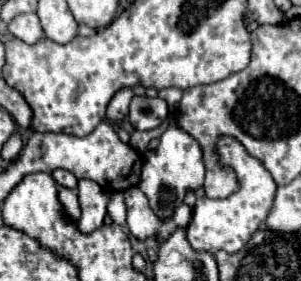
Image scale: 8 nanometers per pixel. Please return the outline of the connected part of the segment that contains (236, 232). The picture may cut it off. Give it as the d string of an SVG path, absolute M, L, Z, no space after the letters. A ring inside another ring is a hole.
M220 135L216 139L216 153L218 161L222 167L230 167L238 179L240 179L240 191L226 199L210 199L210 197L198 197L194 211L192 211L192 221L188 225L188 241L196 251L210 251L216 253L218 249L224 249L228 253L240 251L252 233L262 227L270 207L272 199L276 193L276 183L272 175L264 169L264 165L254 159L238 139L230 135Z

